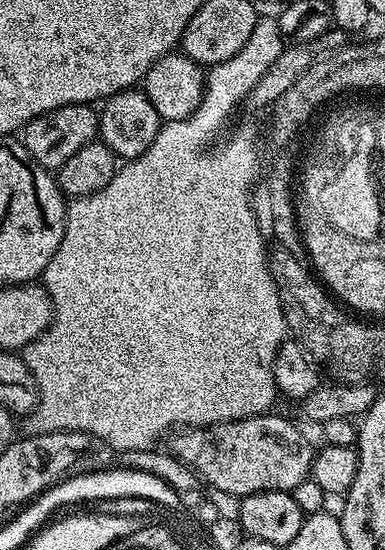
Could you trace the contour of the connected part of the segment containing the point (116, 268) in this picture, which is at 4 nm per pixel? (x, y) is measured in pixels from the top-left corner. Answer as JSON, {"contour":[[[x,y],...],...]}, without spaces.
{"contour":[[[257,17],[256,27],[250,32],[250,38],[246,40],[246,44],[234,56],[230,56],[225,62],[219,62],[216,66],[211,67],[207,71],[204,80],[204,95],[200,97],[198,108],[188,118],[176,119],[173,122],[164,122],[160,127],[160,131],[154,136],[154,142],[150,144],[150,148],[146,148],[146,152],[142,156],[125,161],[123,165],[117,169],[116,175],[110,180],[110,184],[106,184],[106,188],[102,188],[98,192],[94,192],[90,196],[82,196],[81,198],[71,199],[66,206],[66,217],[64,220],[64,235],[62,236],[62,244],[58,248],[58,252],[54,252],[54,256],[50,260],[50,264],[46,264],[42,275],[42,284],[46,288],[46,292],[52,301],[52,323],[39,334],[31,344],[25,346],[22,351],[22,357],[26,368],[30,368],[30,372],[36,381],[36,393],[38,401],[35,410],[32,411],[27,419],[28,430],[45,434],[46,432],[54,432],[55,430],[81,430],[92,435],[93,439],[109,442],[113,446],[113,451],[122,450],[146,450],[157,445],[156,442],[165,437],[166,432],[173,428],[191,428],[193,426],[212,426],[215,422],[233,422],[239,418],[253,418],[255,414],[267,414],[273,409],[274,403],[278,398],[278,391],[274,384],[274,376],[272,375],[272,365],[274,364],[274,356],[278,352],[278,348],[286,340],[288,334],[288,325],[284,319],[282,312],[282,300],[278,296],[278,288],[272,283],[272,274],[268,270],[268,256],[266,253],[266,245],[264,246],[264,234],[260,231],[260,226],[256,223],[256,214],[252,211],[252,202],[254,206],[254,187],[257,185],[257,171],[255,169],[255,155],[253,147],[247,136],[236,138],[233,142],[224,142],[221,146],[216,146],[212,150],[211,142],[220,134],[220,129],[228,122],[228,117],[235,112],[240,106],[240,101],[247,99],[252,91],[261,85],[260,82],[264,78],[264,73],[275,64],[280,58],[286,46],[286,40],[280,31],[280,23],[275,17],[264,18]]]}

